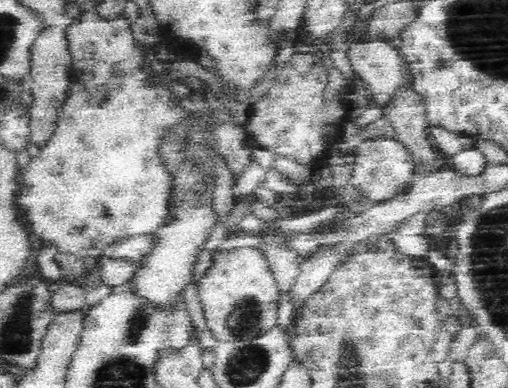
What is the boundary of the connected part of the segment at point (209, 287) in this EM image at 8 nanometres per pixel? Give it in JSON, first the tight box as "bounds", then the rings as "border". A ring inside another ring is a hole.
{"bounds":[197,246,280,341],"border":[[[238,246],[232,250],[216,250],[214,260],[204,276],[197,283],[201,307],[207,327],[218,341],[250,340],[260,336],[265,330],[274,328],[278,323],[278,296],[280,289],[269,267],[262,249],[254,246]]]}

